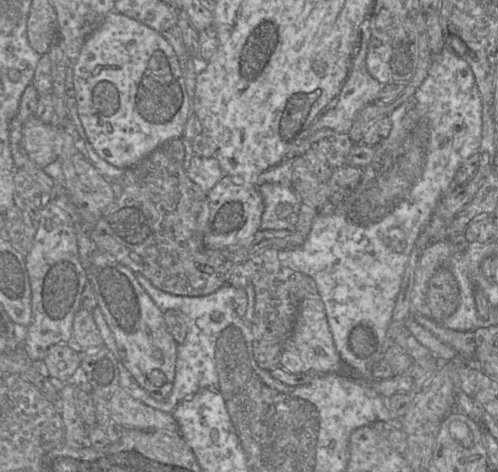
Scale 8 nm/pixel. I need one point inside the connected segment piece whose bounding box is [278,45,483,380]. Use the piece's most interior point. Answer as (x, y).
(356, 252)

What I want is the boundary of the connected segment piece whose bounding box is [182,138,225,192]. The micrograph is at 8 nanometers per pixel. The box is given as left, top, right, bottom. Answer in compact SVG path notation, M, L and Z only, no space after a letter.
M185 138L182 140L186 148L185 167L187 176L203 191L209 192L225 176L218 160L215 157L192 157L191 141Z

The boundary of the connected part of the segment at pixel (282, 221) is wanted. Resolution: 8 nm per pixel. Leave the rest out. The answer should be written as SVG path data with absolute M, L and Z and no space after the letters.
M264 183L258 189L264 202L260 230L295 230L302 201L291 186Z

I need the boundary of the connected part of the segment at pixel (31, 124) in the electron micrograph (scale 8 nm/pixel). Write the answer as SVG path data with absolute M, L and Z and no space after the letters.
M36 115L28 118L22 126L22 147L39 168L44 169L57 158L55 151L57 127L42 122Z

